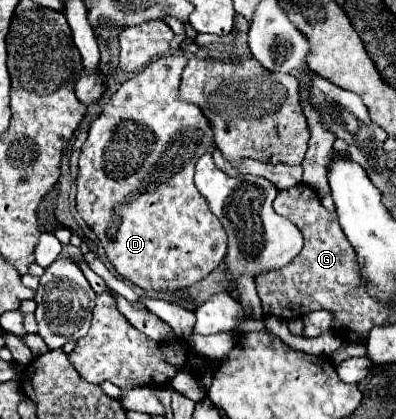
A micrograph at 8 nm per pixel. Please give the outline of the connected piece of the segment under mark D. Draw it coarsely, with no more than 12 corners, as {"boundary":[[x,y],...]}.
{"boundary":[[185,55],[111,95],[77,211],[115,271],[179,293],[227,253]]}

